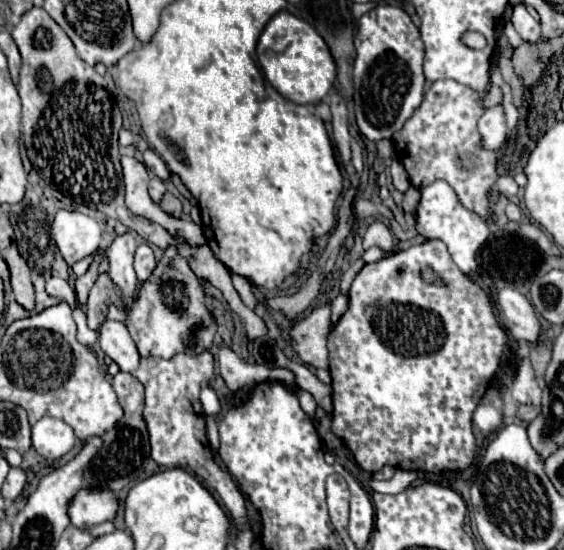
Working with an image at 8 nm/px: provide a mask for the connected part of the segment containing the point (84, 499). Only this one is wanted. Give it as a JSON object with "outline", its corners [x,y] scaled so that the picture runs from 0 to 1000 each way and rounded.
{"outline":[[[144,885],[126,907],[119,936],[129,958],[158,962],[186,947],[204,947],[207,925],[211,925],[207,900],[193,896],[193,889]]]}

